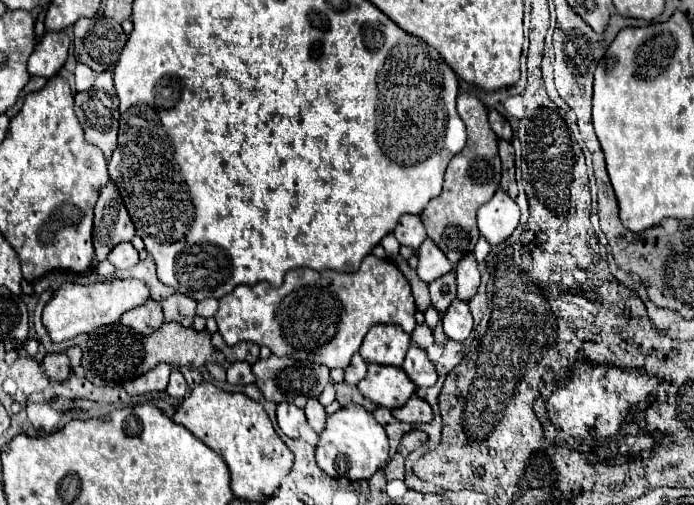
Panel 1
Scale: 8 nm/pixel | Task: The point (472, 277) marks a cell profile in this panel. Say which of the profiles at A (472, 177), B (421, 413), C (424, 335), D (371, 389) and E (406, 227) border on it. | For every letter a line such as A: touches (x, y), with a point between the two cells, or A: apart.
A: touches (462, 257)
B: apart
C: apart
D: apart
E: apart

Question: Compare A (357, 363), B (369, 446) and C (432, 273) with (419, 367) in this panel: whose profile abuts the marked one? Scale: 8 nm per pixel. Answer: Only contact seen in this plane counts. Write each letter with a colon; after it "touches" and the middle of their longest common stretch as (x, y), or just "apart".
A: apart
B: apart
C: apart

